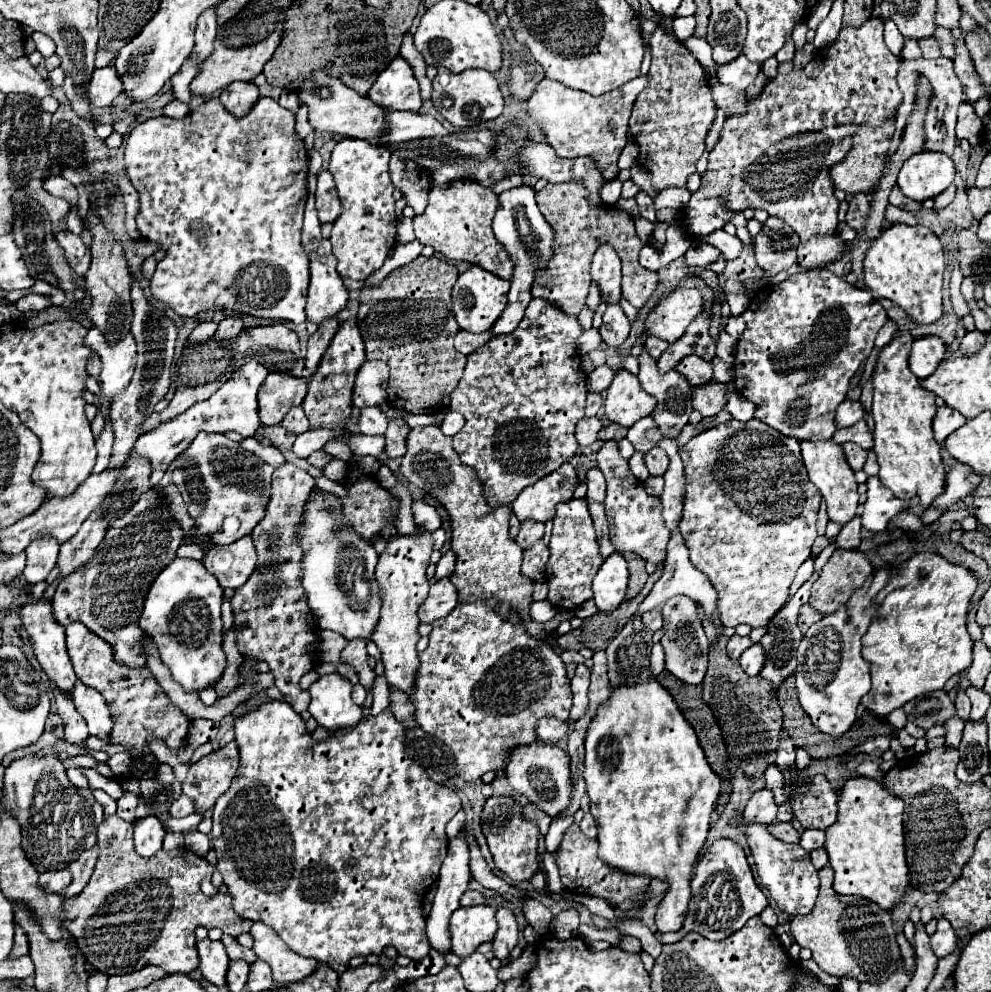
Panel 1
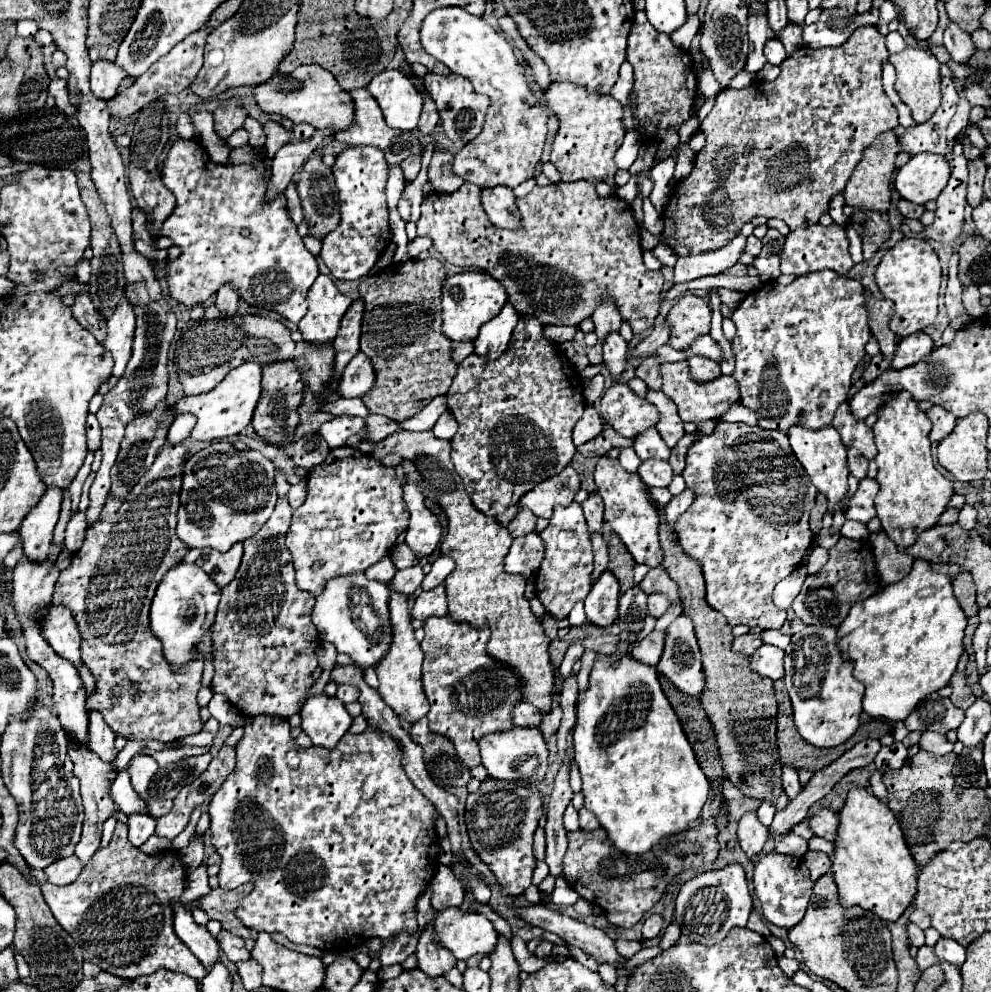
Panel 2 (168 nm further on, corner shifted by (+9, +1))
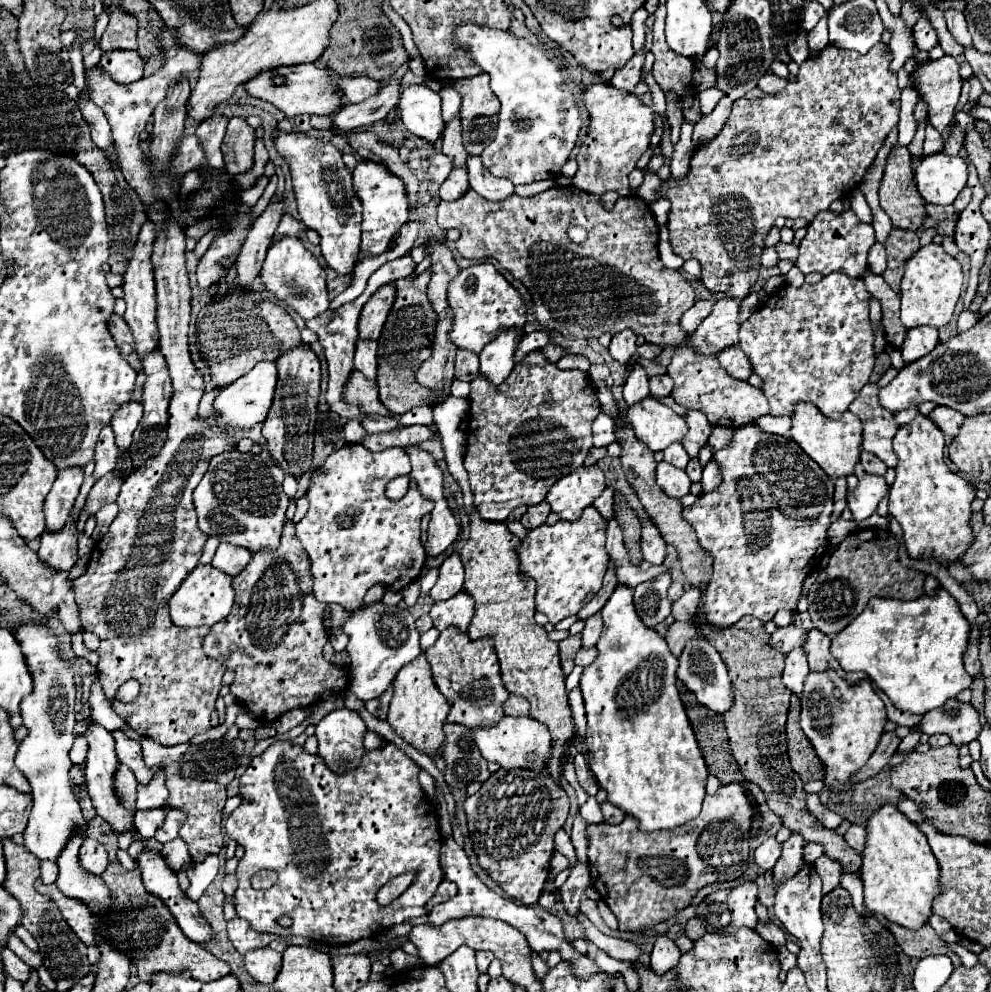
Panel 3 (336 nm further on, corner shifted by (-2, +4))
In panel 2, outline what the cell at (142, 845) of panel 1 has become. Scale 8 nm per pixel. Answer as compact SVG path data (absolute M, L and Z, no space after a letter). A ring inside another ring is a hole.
M130 814L128 816L128 842L132 846L142 846L154 834L156 820L146 814Z

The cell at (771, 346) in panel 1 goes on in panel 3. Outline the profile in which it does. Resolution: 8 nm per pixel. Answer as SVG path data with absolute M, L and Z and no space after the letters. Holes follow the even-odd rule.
M831 273L815 285L783 285L741 325L739 347L749 355L753 371L763 379L763 393L771 405L771 415L791 415L797 401L811 401L829 419L841 419L855 395L867 385L873 373L873 327L869 321L869 291L863 279Z

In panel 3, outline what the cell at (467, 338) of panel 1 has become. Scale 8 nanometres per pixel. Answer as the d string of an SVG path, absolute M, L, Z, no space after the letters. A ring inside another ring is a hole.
M457 351L455 359L455 379L471 383L479 375L479 357L467 353L467 351Z

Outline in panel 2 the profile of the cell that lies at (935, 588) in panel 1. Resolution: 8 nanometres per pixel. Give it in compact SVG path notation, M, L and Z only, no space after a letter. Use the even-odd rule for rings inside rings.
M920 558L900 582L856 602L838 634L844 658L854 660L854 676L866 686L864 712L892 722L904 720L920 700L944 688L964 652L964 628L966 614L954 596L950 576L932 572Z

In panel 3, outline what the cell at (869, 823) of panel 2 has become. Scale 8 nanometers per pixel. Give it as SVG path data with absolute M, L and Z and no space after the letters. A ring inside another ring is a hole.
M885 805L867 821L867 847L863 851L861 881L865 885L865 905L887 921L907 929L919 929L933 915L931 903L941 893L939 863L927 837L895 805Z

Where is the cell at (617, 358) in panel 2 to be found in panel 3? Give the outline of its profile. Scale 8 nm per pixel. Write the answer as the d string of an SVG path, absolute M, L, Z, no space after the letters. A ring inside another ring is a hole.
M631 365L629 379L623 385L623 397L625 397L625 403L629 407L649 397L649 377L647 377L645 369L641 369L637 365Z

